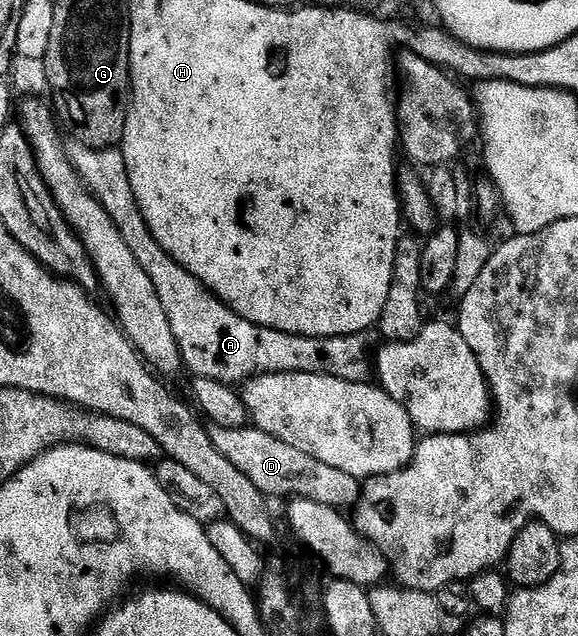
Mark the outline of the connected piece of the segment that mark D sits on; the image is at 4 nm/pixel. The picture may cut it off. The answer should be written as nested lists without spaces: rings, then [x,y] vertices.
[[[253,425],[240,429],[211,426],[209,432],[212,445],[216,445],[216,449],[220,449],[220,453],[224,453],[224,457],[228,457],[228,461],[267,497],[286,495],[290,499],[307,499],[339,509],[351,508],[358,501],[360,480],[352,477],[352,473],[332,469],[332,465],[324,465],[324,461],[316,461],[316,457],[308,457],[308,453],[300,453],[300,449],[292,449],[292,445],[284,445],[284,441]]]

